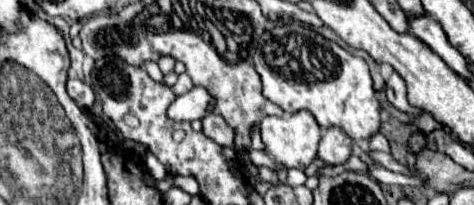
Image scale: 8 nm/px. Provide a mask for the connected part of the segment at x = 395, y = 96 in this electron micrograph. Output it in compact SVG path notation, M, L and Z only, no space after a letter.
M393 73L393 75L389 77L387 87L385 87L385 93L387 93L389 103L391 103L393 107L397 107L399 111L409 113L409 115L419 115L419 113L421 113L419 109L415 109L415 107L411 107L411 105L409 105L409 101L407 101L405 81L403 81L403 79L401 79L397 73Z

